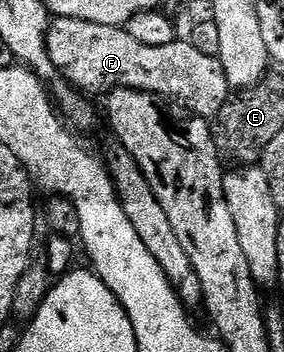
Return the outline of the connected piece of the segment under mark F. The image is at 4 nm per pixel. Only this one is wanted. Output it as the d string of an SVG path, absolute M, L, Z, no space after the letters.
M63 17L54 18L50 22L45 44L58 76L70 87L89 97L94 97L93 95L105 97L109 92L119 89L145 91L162 100L170 99L175 106L182 107L186 111L184 113L186 116L206 121L216 117L219 109L223 109L223 105L231 98L227 73L223 73L220 59L207 57L207 53L199 53L199 49L195 49L195 45L191 45L188 41L178 41L171 45L142 45L139 41L135 41L135 37L131 37L131 33L125 27L95 25L95 21L79 21L75 17Z

